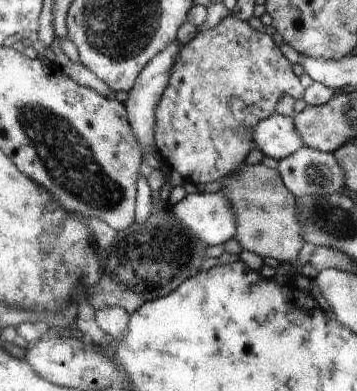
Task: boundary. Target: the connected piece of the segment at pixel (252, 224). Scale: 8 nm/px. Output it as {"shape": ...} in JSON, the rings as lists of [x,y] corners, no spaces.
{"shape":[[[264,164],[246,167],[236,177],[227,180],[220,192],[226,192],[237,217],[237,240],[243,249],[260,257],[274,257],[282,264],[296,264],[298,252],[304,243],[301,222],[298,219],[298,201],[284,185],[276,168]]]}

